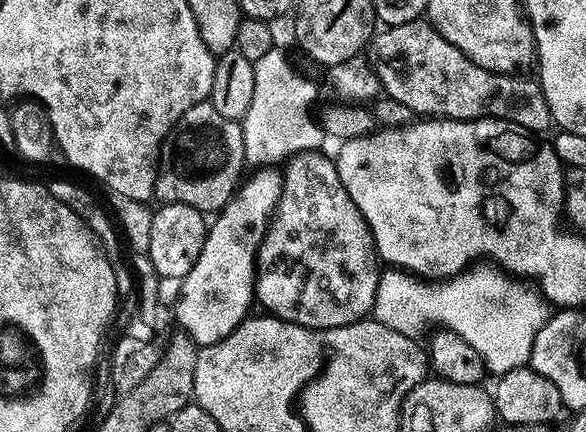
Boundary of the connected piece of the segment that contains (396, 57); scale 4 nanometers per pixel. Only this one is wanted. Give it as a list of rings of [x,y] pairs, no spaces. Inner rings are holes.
[[[417,19],[401,25],[381,28],[374,37],[376,65],[374,72],[383,92],[398,103],[410,107],[417,115],[431,115],[449,121],[477,121],[493,117],[508,121],[526,133],[544,135],[553,128],[546,95],[542,95],[539,80],[521,75],[495,73],[478,67],[454,43],[442,35],[427,20]]]

